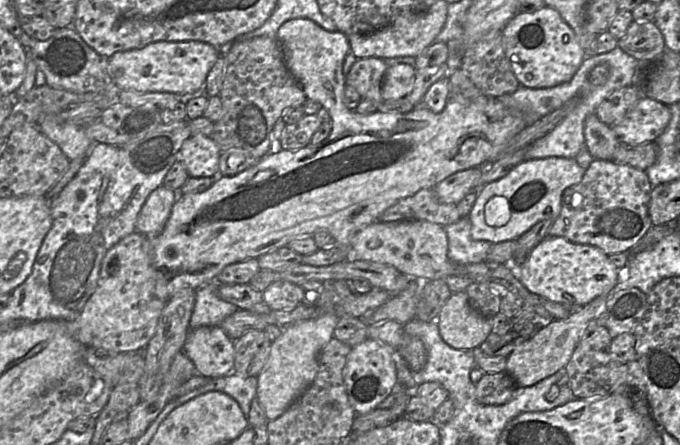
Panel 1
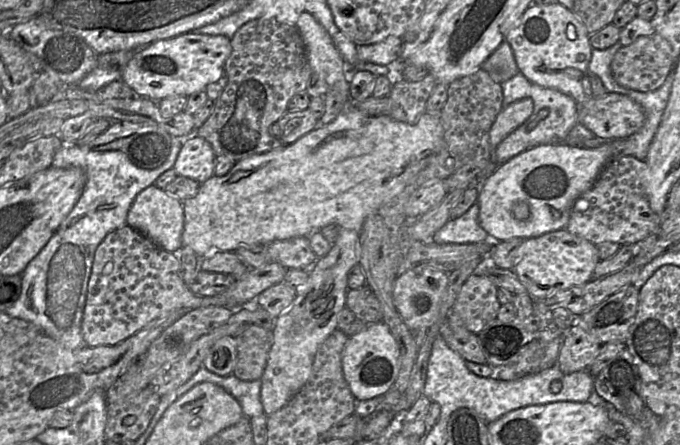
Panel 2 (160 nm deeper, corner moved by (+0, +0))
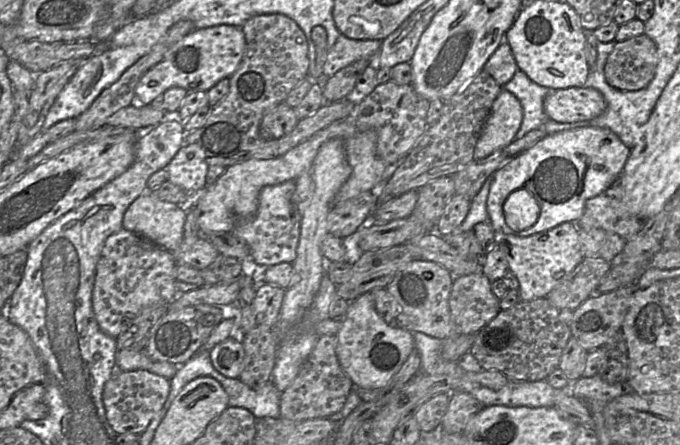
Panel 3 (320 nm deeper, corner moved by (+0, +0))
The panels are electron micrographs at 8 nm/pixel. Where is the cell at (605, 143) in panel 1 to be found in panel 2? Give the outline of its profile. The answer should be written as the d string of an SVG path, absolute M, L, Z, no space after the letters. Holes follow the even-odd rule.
M557 1L540 5L532 3L520 20L507 31L506 41L511 45L519 69L532 83L558 90L572 97L578 106L586 105L594 98L588 76L592 56L590 34L573 10ZM573 24L577 38L570 40L566 31Z

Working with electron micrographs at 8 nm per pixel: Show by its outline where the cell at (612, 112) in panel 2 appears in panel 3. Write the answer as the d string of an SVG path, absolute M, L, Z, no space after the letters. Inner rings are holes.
M586 86L550 89L544 100L548 118L560 123L591 120L603 114L606 107L603 95Z

